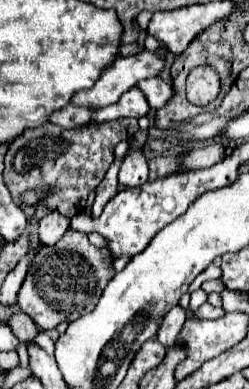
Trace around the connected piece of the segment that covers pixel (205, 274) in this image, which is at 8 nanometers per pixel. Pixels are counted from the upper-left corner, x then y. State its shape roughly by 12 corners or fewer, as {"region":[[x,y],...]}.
{"region":[[211,263],[190,284],[188,293],[199,289],[204,281],[218,279],[220,267]]}

